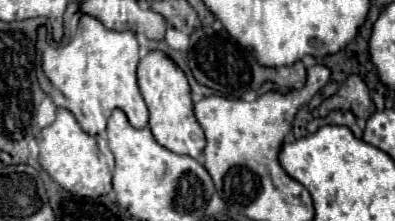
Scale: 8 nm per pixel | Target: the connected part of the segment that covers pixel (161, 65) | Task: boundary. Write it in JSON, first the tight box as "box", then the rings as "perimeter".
{"box":[138,50,206,158],"perimeter":[[[154,50],[148,52],[138,64],[138,86],[150,110],[150,130],[156,142],[176,154],[198,158],[206,146],[206,138],[194,116],[194,102],[190,98],[186,74],[164,52]]]}

